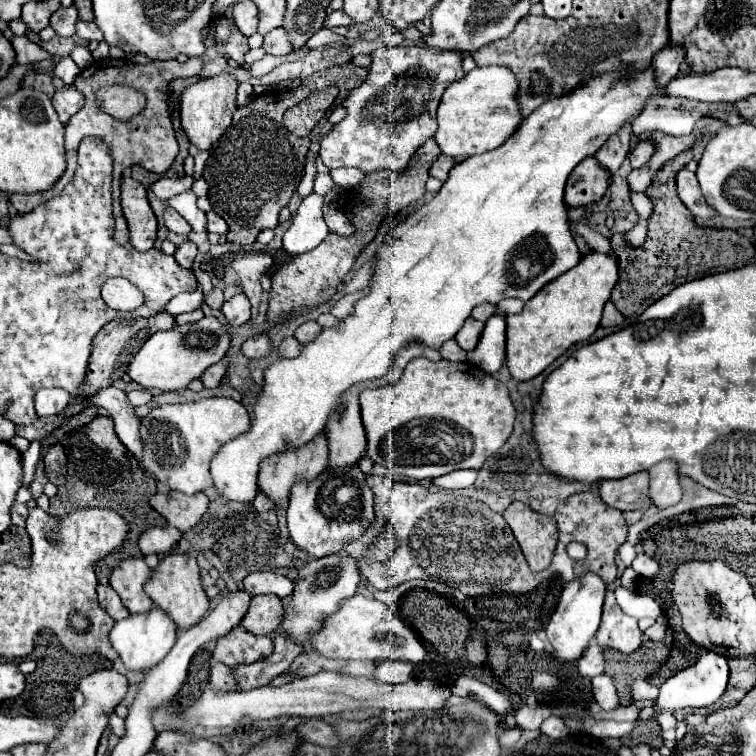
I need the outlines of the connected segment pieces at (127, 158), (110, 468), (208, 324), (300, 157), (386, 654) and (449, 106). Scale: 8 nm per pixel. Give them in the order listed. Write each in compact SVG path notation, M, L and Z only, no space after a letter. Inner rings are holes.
M192 57L188 59L184 65L180 65L178 61L152 61L152 63L146 63L146 65L136 65L132 61L126 61L126 59L100 59L100 61L94 61L88 69L84 69L74 85L76 89L80 89L86 97L86 105L70 119L70 123L66 125L66 171L64 175L60 177L60 181L50 189L50 191L44 191L44 193L36 193L36 195L10 195L10 203L14 205L14 209L24 215L24 213L30 213L34 211L38 205L46 203L48 199L52 199L52 195L58 195L66 185L68 181L74 177L74 171L76 171L76 151L78 151L78 145L84 137L88 135L94 135L94 137L100 137L104 139L104 143L108 143L110 151L112 151L112 159L114 159L114 181L112 181L112 195L114 195L114 219L116 219L116 229L114 229L114 237L116 237L116 243L120 245L126 245L128 243L128 227L126 227L126 219L122 215L122 207L120 207L120 201L118 201L118 193L120 193L120 177L122 177L122 171L126 167L130 167L132 163L144 163L144 167L152 169L154 173L166 173L174 161L174 157L178 155L178 143L176 143L176 137L174 137L174 129L172 129L172 119L170 119L170 111L168 111L168 85L170 81L178 79L178 77L194 77L202 71L204 63L200 57ZM108 85L132 85L140 91L146 93L146 99L148 99L148 105L146 109L122 123L122 121L116 121L112 119L110 115L104 115L98 105L96 105L96 91L100 87L108 87Z
M98 415L92 423L66 435L62 439L62 445L66 447L66 455L68 455L68 481L60 485L58 493L50 499L48 513L56 519L62 519L76 509L104 507L104 509L114 509L118 515L122 515L128 521L130 529L124 543L118 549L114 549L110 555L106 555L102 561L96 563L98 583L108 583L112 569L122 559L142 555L138 549L140 533L154 525L166 525L166 521L148 503L150 495L156 493L156 479L152 479L152 475L148 475L140 467L136 457L118 439L110 417Z
M202 317L196 323L178 325L168 331L154 333L144 347L136 353L134 361L128 367L128 375L132 381L140 383L144 389L160 389L160 391L178 391L186 389L190 381L200 379L200 375L214 363L218 363L226 349L230 347L230 337L226 339L226 325L222 325L216 317Z
M354 63L332 65L312 73L300 83L300 87L292 91L274 89L264 97L254 97L246 107L240 107L234 113L232 125L210 149L210 157L204 169L204 179L210 185L208 199L212 209L228 223L230 231L226 239L230 243L250 245L256 241L262 229L274 229L278 225L280 209L288 205L304 175L304 159L310 147L310 139L296 137L284 127L284 111L306 99L312 91L324 89L328 85L336 85L340 89L338 99L344 101L348 93L368 77L368 71L370 69L358 67Z
M352 595L344 599L338 611L330 613L322 621L322 629L312 635L312 645L318 653L332 659L370 659L380 663L384 659L400 659L410 663L422 663L426 659L426 649L420 637L408 623L392 613L392 609L376 599L364 595Z
M488 65L476 67L462 79L454 81L446 91L438 107L438 131L434 135L444 155L480 155L500 147L522 123L520 107L516 101L520 83L508 67Z

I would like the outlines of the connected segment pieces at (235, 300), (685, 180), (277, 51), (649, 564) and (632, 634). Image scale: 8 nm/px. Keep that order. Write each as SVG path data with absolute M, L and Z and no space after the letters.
M242 293L226 299L220 311L224 313L230 325L244 325L250 319L250 303Z
M682 169L676 175L676 185L678 185L678 197L680 201L692 211L694 217L702 217L702 219L710 219L714 215L718 215L702 197L700 187L698 187L698 179L692 171Z
M278 27L274 31L270 31L266 37L264 37L264 45L262 49L270 55L288 55L294 47L292 47L292 41L290 41L290 35L286 29Z
M636 555L636 559L632 561L632 569L638 573L638 575L642 575L642 577L648 577L648 579L652 579L652 577L656 577L658 575L658 563L654 561L654 559L650 559L648 555Z
M612 591L606 593L604 615L602 615L600 629L596 633L596 643L600 647L610 647L610 649L616 649L622 653L632 653L638 647L642 647L642 643L644 643L638 621L634 617L628 617L626 613L622 613Z

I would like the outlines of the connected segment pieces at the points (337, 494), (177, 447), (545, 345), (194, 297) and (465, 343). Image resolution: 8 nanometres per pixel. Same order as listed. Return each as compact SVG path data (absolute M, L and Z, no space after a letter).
M342 467L342 469L324 469L316 479L312 481L304 481L298 479L298 483L292 485L290 491L290 507L288 507L288 531L292 541L304 549L312 559L316 557L326 557L326 555L334 555L340 553L344 543L358 539L366 527L374 521L374 495L370 491L370 487L366 485L366 475L358 469L358 467Z
M206 397L192 403L160 405L142 419L144 461L142 467L150 471L164 487L182 493L198 493L212 487L210 461L218 449L250 427L250 415L240 401L230 397Z
M588 253L580 259L576 269L560 275L540 291L540 295L526 301L524 309L516 315L508 315L508 345L506 345L506 367L516 381L528 381L540 375L552 365L570 345L588 341L598 329L602 307L610 299L614 285L618 283L618 261L604 253Z
M194 291L194 293L180 293L176 297L172 297L168 301L168 305L164 307L164 311L168 311L170 315L178 315L178 313L186 313L186 311L194 311L200 305L204 305L204 293L202 291Z
M470 317L470 319L464 323L464 327L456 333L454 339L458 341L458 345L460 345L464 351L472 351L472 349L476 347L478 339L480 339L482 329L484 329L484 323L480 323L480 321L476 321L476 319Z

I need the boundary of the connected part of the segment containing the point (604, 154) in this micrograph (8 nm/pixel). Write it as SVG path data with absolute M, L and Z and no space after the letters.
M628 123L628 127L622 127L616 135L612 135L608 143L604 143L604 147L600 147L600 151L596 153L596 159L608 173L620 169L622 161L630 151L630 137L632 137L632 125Z

